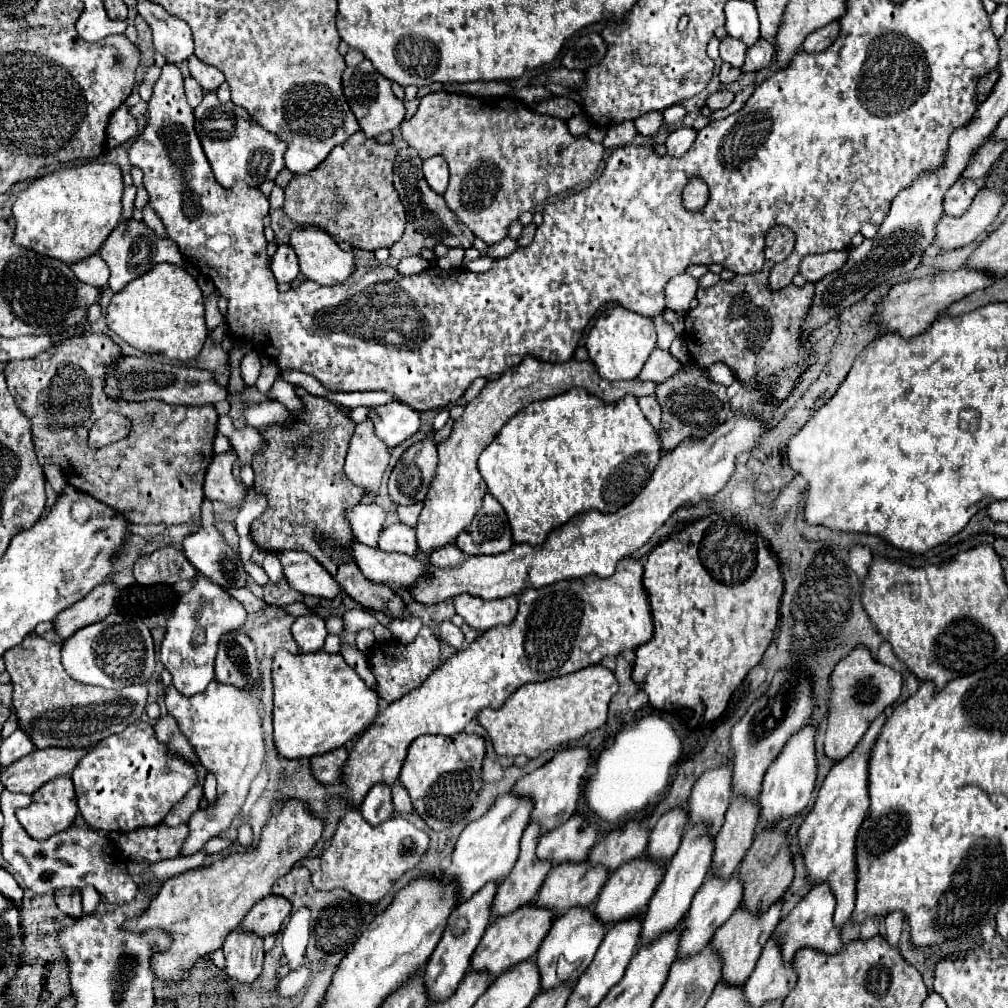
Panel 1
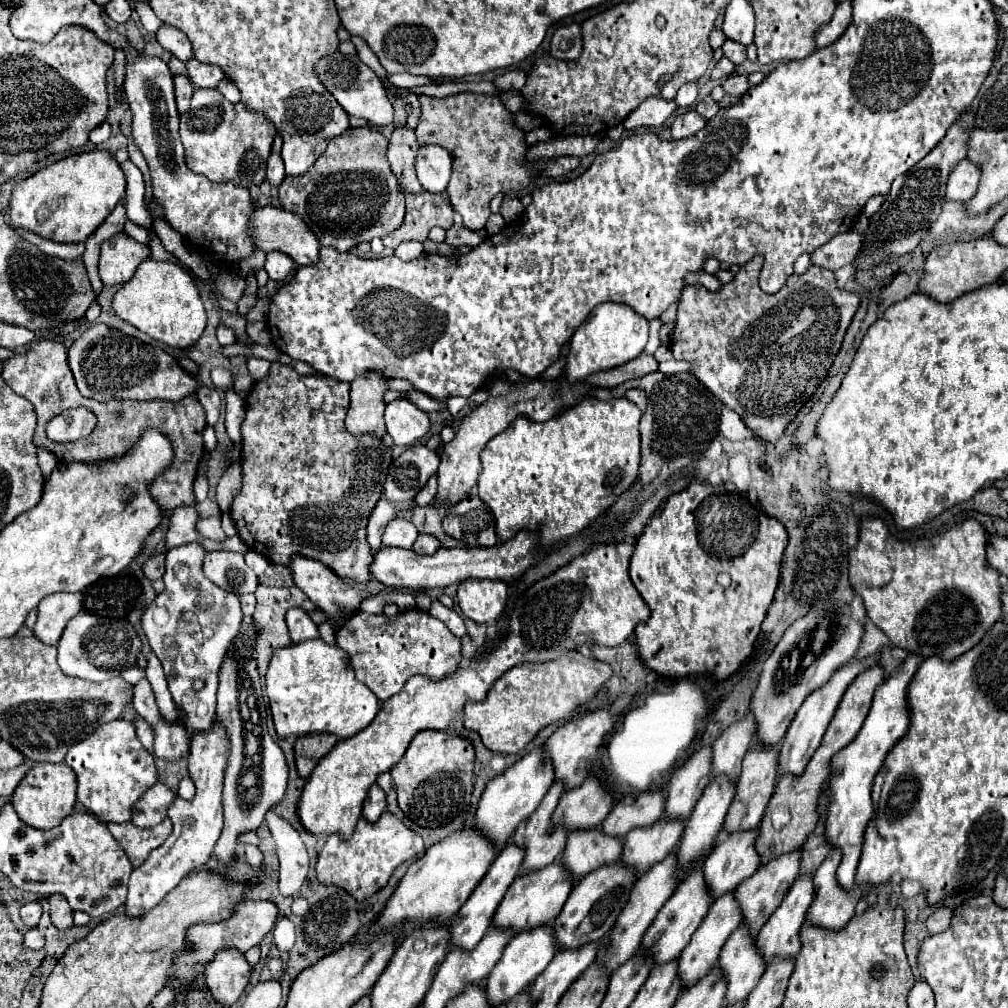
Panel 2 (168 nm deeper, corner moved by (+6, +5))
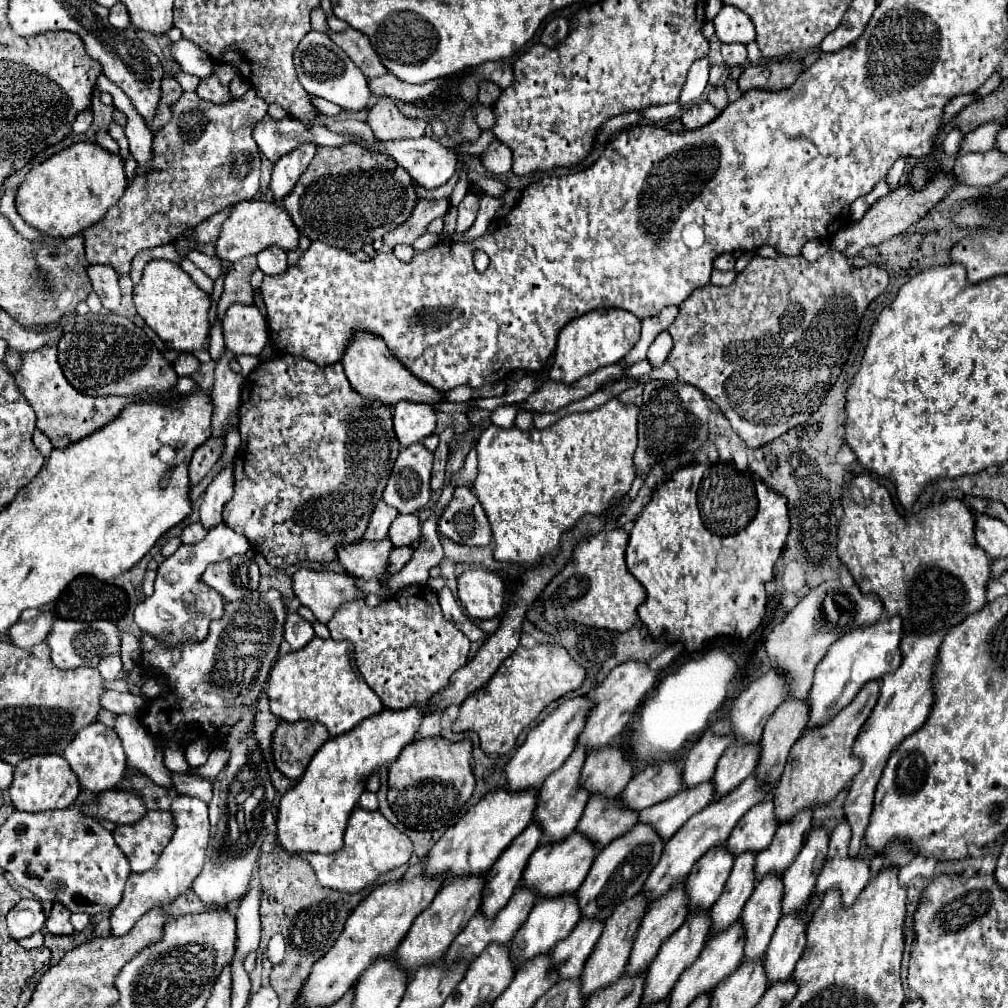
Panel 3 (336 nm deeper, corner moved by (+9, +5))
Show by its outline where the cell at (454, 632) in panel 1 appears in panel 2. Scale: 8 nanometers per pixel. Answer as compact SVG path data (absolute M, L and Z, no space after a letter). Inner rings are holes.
M440 607L440 609L438 609L438 617L444 621L444 625L446 625L456 637L464 637L464 635L466 635L466 625L464 625L462 617L460 617L454 609Z

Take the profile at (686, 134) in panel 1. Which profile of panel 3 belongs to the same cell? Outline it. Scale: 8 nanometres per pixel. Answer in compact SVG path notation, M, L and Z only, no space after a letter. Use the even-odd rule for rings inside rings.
M701 101L701 103L693 105L693 107L689 107L681 115L681 123L683 123L685 129L699 129L699 127L711 123L717 115L719 115L719 111L713 105L709 105L707 101Z

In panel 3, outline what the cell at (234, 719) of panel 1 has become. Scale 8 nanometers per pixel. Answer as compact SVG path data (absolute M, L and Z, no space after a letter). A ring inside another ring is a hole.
M177 795L171 801L171 817L175 825L173 839L163 849L153 873L131 873L125 885L125 893L121 903L111 913L111 933L113 935L125 935L143 913L147 913L155 905L167 905L173 903L187 887L191 887L193 879L201 873L201 867L209 853L209 841L211 841L211 823L209 823L209 809L207 803L189 795Z

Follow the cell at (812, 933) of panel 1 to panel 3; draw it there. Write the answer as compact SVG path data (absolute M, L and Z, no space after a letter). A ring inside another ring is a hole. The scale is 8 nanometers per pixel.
M843 821L835 827L829 839L827 861L815 887L817 895L823 895L829 889L837 889L841 893L843 907L851 907L871 879L867 861L849 859L849 853L847 853L849 839L851 839L851 831L849 831L849 825Z

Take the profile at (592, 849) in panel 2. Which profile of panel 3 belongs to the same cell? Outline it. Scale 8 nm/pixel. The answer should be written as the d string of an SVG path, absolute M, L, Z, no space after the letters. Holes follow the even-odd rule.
M593 795L577 823L577 833L585 835L597 849L607 847L613 839L623 837L637 823L635 811L621 811L617 799L609 801L605 797Z

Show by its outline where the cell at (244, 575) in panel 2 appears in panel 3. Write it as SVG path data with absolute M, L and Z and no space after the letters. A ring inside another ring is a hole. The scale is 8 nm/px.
M233 555L231 559L209 565L203 573L203 581L227 601L237 601L257 589L259 569L253 559L245 559L245 555Z

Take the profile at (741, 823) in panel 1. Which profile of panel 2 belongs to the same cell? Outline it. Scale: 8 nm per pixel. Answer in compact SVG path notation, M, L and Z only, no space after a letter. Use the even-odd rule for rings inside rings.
M754 743L750 747L750 751L746 753L744 763L742 763L742 775L738 777L736 797L732 801L732 807L726 813L724 829L728 833L734 833L738 829L756 829L760 825L764 811L766 811L766 805L768 805L772 791L774 791L774 783L778 779L778 775L776 775L776 751L778 751L776 747L766 747L762 743Z

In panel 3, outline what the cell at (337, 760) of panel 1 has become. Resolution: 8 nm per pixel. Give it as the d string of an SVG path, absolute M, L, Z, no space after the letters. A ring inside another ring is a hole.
M281 723L273 733L273 757L277 769L285 777L297 781L327 739L329 731L321 723Z

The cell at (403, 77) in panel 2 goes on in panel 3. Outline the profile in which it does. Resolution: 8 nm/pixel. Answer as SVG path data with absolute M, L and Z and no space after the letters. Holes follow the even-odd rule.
M347 29L343 33L329 31L329 37L353 59L353 63L367 75L367 79L385 75L385 67L381 67L381 61L377 59L377 53L373 51L365 33Z

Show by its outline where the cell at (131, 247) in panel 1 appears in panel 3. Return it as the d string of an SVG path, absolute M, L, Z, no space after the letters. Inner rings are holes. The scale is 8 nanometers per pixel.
M89 265L87 275L91 279L93 291L101 297L101 303L105 309L115 311L121 301L121 291L119 291L119 273L115 267L109 265Z

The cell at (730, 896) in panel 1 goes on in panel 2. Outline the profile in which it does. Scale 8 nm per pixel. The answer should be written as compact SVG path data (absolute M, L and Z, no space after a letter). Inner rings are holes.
M758 829L720 835L718 845L714 847L712 855L708 855L708 859L704 861L706 883L708 883L708 889L714 899L722 897L728 891L734 891L744 879L748 879L760 867L760 855L756 851L756 837L758 837Z

